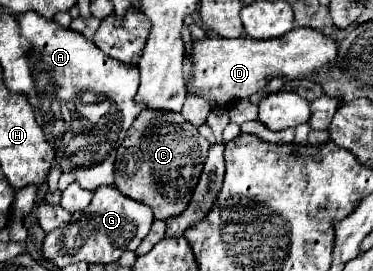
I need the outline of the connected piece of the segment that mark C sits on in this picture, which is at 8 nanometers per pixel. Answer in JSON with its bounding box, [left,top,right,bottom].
[115,109,209,219]

